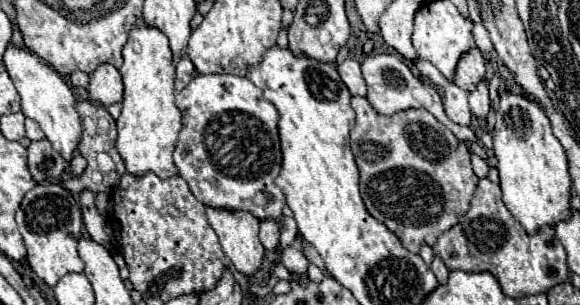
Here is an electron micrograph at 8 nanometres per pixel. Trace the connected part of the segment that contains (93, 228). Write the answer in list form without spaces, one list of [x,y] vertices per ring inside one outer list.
[[[90,189],[80,191],[82,219],[84,219],[84,225],[86,225],[88,235],[90,235],[94,241],[102,243],[106,249],[112,251],[112,247],[114,247],[114,233],[112,233],[110,223],[96,211],[94,197],[96,197],[96,193],[90,193]]]

